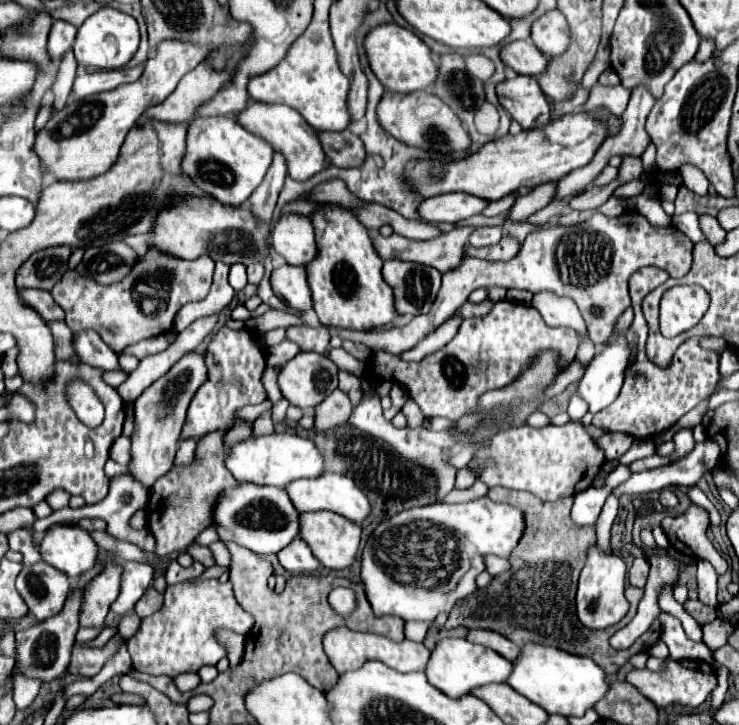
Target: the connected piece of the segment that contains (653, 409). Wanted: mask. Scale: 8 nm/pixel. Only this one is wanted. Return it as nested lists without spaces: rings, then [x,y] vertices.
[[[642,268],[630,278],[630,296],[632,296],[632,308],[634,308],[634,324],[632,324],[632,336],[634,336],[634,356],[630,370],[626,370],[624,386],[620,390],[620,396],[616,402],[612,402],[602,414],[596,414],[592,418],[592,424],[598,428],[602,426],[608,432],[624,432],[638,440],[654,438],[660,432],[674,426],[686,412],[690,412],[700,400],[712,394],[716,382],[720,380],[718,372],[718,354],[710,350],[702,350],[698,344],[698,338],[690,338],[684,342],[674,356],[672,366],[658,368],[646,358],[646,336],[648,326],[644,322],[644,314],[640,308],[640,302],[648,292],[658,288],[662,282],[666,282],[670,276],[662,268]]]

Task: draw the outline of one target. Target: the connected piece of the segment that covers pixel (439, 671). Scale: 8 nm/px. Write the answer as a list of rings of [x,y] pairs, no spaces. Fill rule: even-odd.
[[[442,638],[436,642],[430,660],[426,664],[426,678],[432,686],[444,692],[450,698],[460,698],[468,694],[476,686],[492,684],[492,682],[506,682],[512,672],[512,662],[502,658],[490,648],[480,644],[472,644],[466,638]]]

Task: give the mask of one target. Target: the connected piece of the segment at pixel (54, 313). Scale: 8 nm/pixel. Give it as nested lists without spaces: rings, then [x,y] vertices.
[[[20,290],[20,296],[28,306],[32,306],[44,320],[64,320],[62,308],[54,302],[50,292],[44,290]]]

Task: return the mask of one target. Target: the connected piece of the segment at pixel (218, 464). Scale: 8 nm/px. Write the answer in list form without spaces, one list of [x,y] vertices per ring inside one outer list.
[[[216,430],[202,436],[202,440],[196,446],[194,462],[188,466],[174,466],[166,476],[162,476],[156,482],[156,492],[152,488],[150,504],[148,504],[152,514],[148,518],[148,526],[156,538],[158,556],[184,550],[186,546],[190,546],[194,538],[200,534],[200,530],[204,530],[210,524],[210,514],[216,496],[230,486],[238,486],[234,476],[224,466],[224,458],[226,458],[224,442],[222,442],[224,434],[226,430]]]

